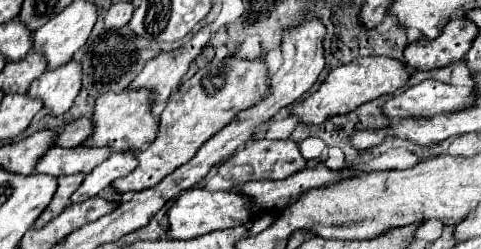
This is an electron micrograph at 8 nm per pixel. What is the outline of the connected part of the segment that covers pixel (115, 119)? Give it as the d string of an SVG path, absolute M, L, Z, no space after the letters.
M127 88L123 92L105 92L97 98L93 110L93 134L85 144L113 146L113 150L141 150L145 142L153 142L159 132L159 120L153 116L153 90L151 88Z

